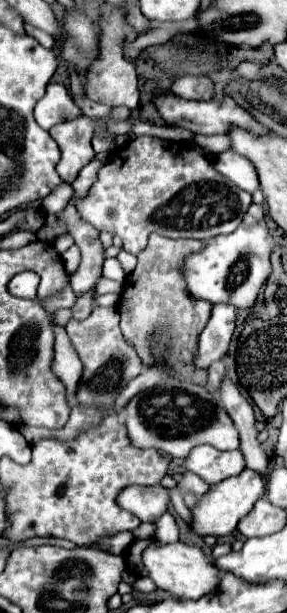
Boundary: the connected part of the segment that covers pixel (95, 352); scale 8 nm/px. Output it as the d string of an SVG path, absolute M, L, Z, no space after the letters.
M95 307L85 321L69 321L65 331L85 367L79 391L117 391L129 379L141 373L141 359L137 357L135 349L125 343L119 329L119 313L115 307Z

